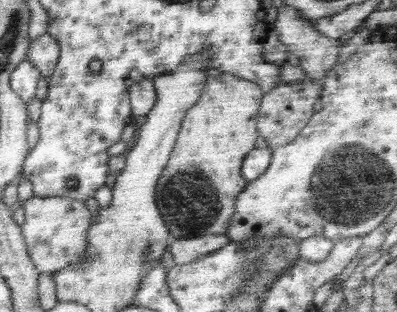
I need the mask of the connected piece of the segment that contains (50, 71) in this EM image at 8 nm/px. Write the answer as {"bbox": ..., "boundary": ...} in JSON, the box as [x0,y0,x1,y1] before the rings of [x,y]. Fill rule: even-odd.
{"bbox":[28,32,61,81],"boundary":[[[48,32],[41,38],[32,41],[28,60],[41,70],[42,76],[45,76],[47,81],[51,81],[59,66],[61,53],[59,41]]]}

